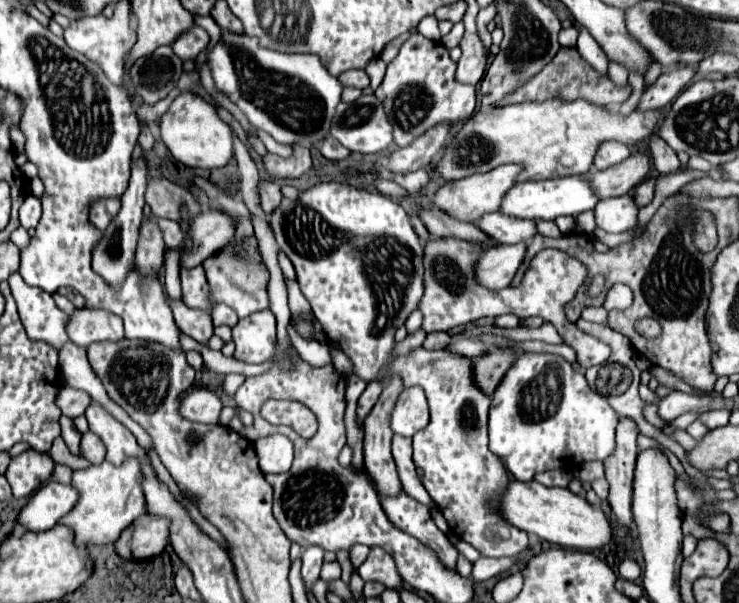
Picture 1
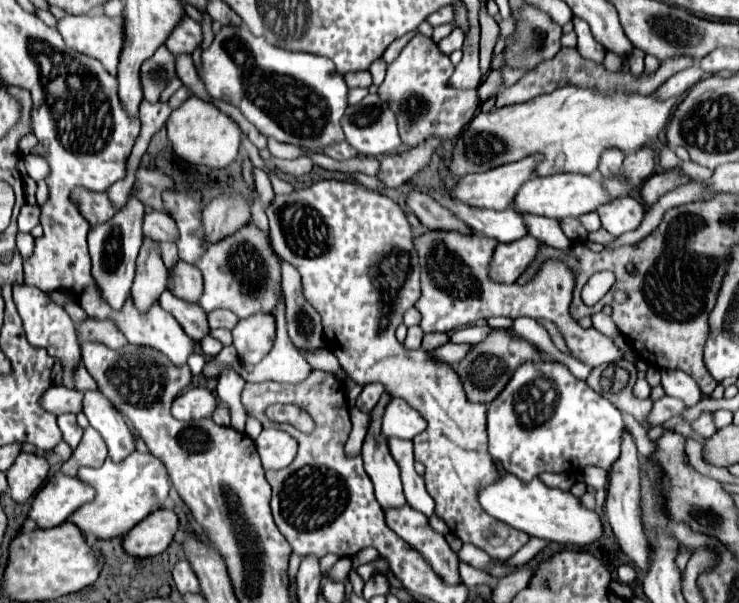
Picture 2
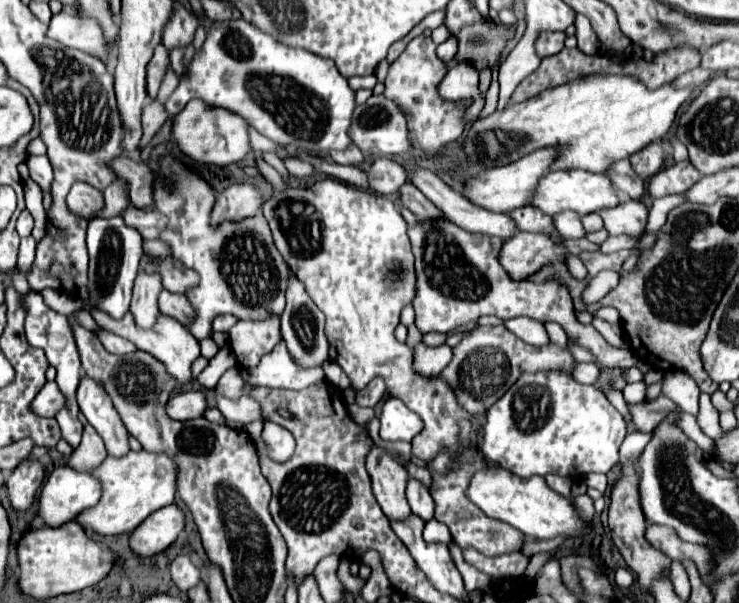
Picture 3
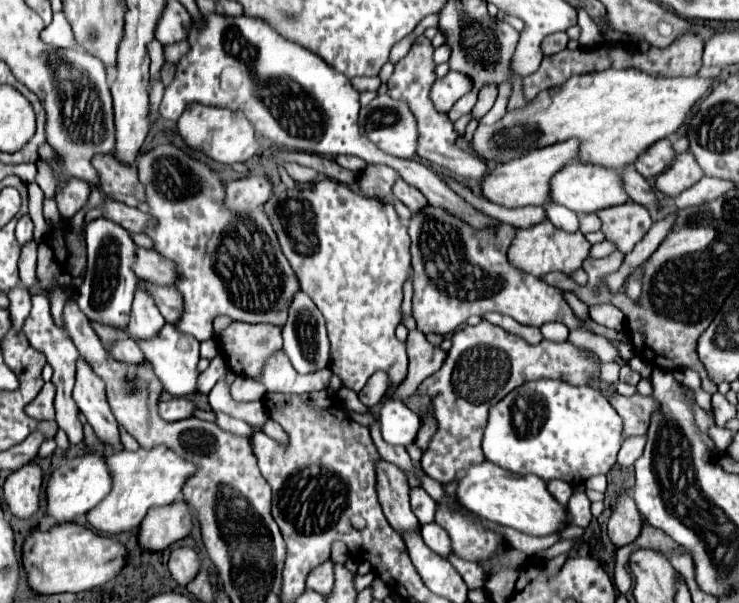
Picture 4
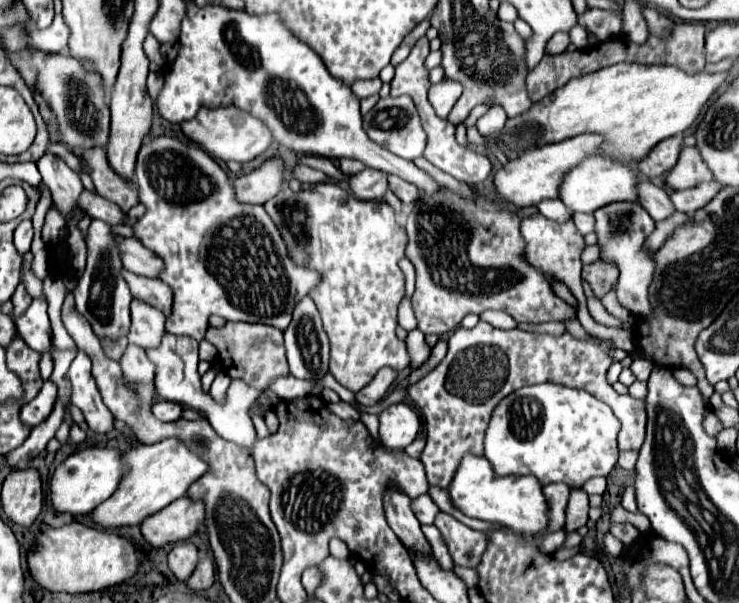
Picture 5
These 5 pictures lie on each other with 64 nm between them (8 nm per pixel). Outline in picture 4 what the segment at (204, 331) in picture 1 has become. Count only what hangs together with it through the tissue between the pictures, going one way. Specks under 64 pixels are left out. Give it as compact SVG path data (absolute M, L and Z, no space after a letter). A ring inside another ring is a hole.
M146 284L146 286L154 296L154 302L166 322L174 322L178 320L178 316L182 316L182 294L176 288L156 286L156 284Z

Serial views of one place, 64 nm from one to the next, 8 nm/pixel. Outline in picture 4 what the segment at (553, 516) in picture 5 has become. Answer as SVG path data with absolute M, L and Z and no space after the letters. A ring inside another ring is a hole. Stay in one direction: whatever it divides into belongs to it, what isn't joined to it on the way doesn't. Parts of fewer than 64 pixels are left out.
M550 480L548 482L548 490L552 492L552 496L560 502L560 504L568 504L570 496L572 496L572 486L566 484L564 480Z

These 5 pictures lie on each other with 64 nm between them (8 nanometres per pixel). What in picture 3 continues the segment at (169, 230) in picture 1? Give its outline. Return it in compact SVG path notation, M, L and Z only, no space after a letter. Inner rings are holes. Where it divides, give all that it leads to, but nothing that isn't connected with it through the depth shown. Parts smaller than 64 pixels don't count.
M126 208L122 212L122 218L126 224L138 228L144 240L156 240L162 234L162 228L166 228L166 220L160 216L158 210L140 210L140 208Z

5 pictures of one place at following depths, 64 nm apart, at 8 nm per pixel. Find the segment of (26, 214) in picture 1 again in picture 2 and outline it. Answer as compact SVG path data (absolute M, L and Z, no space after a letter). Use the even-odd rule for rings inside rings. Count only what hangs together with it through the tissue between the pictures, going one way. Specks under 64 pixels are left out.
M24 204L18 214L18 228L20 232L30 232L40 218L40 206L38 204Z

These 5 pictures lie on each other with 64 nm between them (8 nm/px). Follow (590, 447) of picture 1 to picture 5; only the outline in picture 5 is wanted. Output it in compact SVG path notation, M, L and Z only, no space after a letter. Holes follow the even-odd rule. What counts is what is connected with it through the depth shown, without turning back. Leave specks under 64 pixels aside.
M534 384L512 392L494 408L484 438L484 456L498 476L534 474L540 484L564 482L570 488L582 488L586 480L594 476L608 476L614 468L618 460L618 432L620 424L612 408L594 398L590 392L566 388L562 384Z

